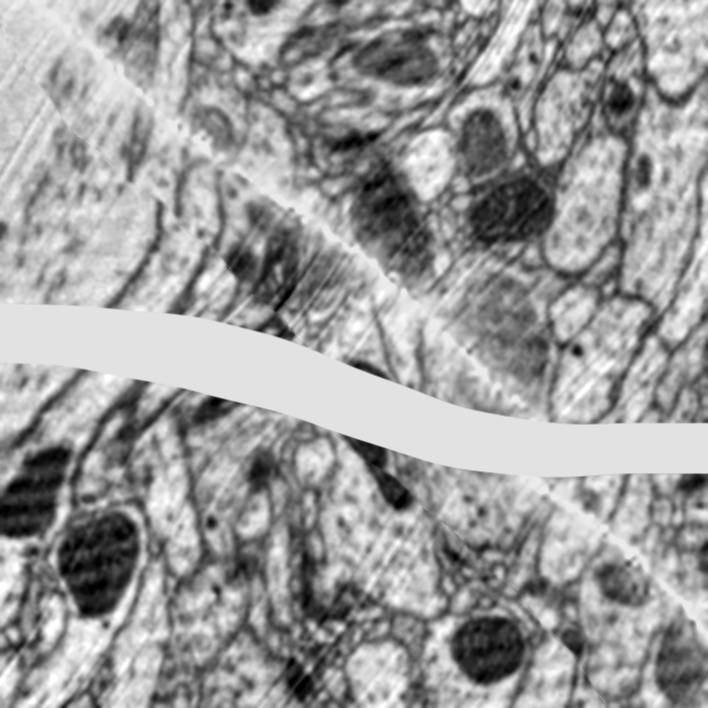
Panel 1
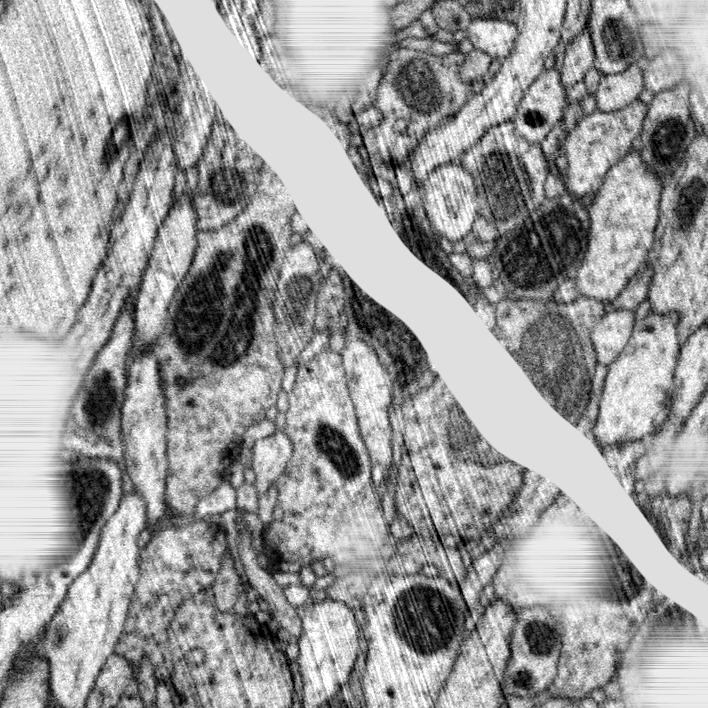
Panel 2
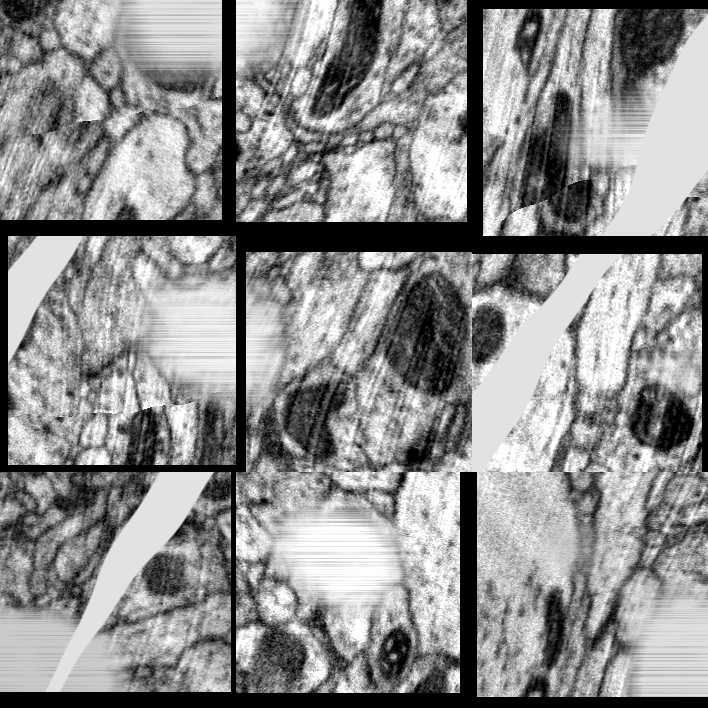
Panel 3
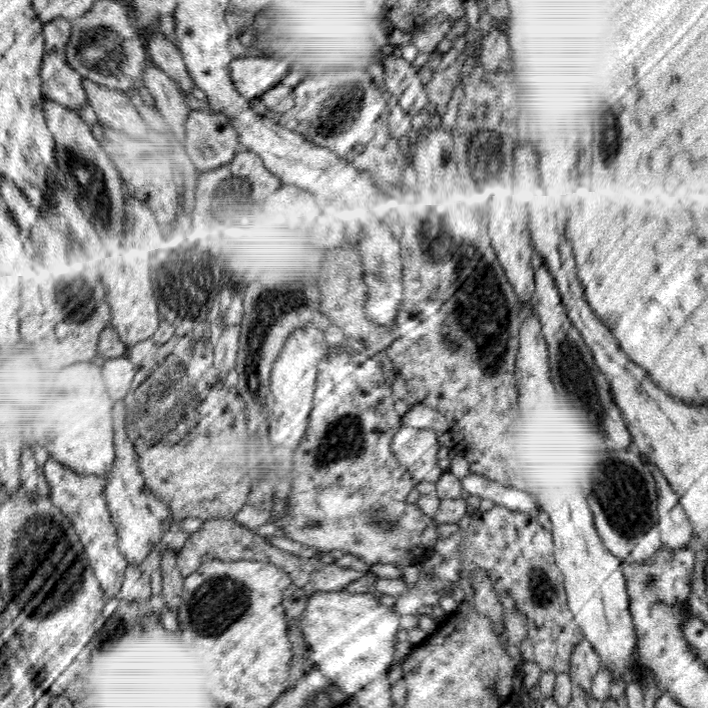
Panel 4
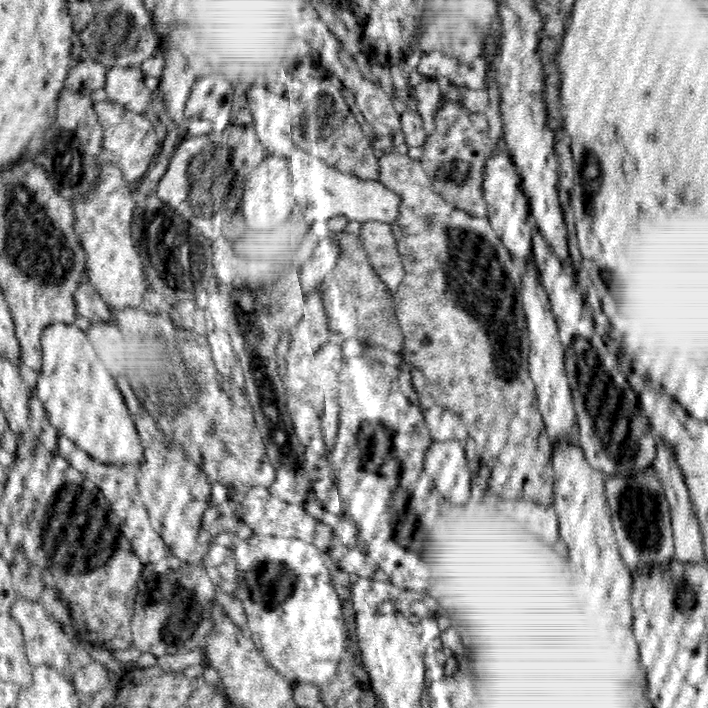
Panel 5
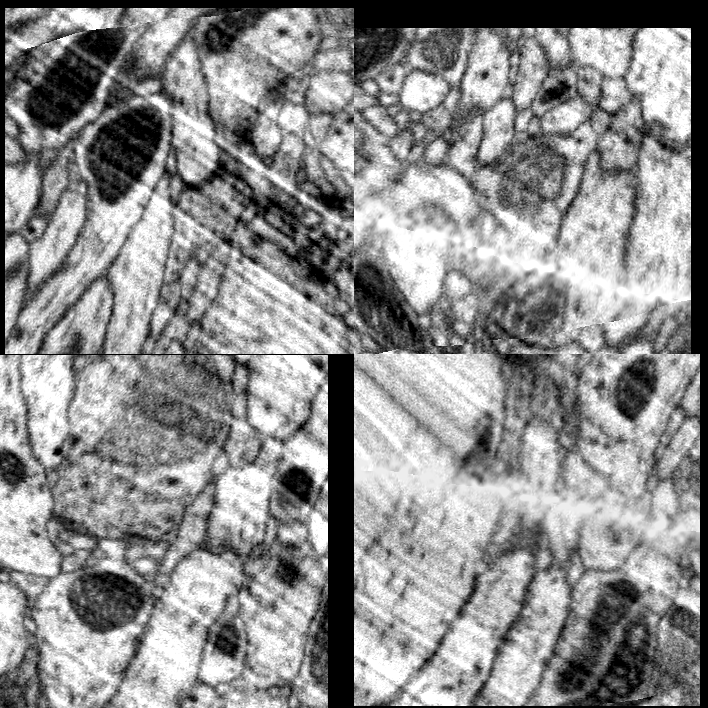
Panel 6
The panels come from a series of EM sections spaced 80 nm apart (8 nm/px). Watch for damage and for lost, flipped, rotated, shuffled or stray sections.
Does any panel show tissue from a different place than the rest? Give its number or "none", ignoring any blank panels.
none

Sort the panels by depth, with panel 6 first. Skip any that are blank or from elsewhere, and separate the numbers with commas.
6, 1, 2, 4, 5, 3

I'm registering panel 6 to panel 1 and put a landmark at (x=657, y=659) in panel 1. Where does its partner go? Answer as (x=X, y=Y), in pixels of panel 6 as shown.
(x=313, y=649)

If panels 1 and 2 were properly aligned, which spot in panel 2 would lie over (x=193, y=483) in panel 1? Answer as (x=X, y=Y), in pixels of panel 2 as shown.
(x=170, y=457)

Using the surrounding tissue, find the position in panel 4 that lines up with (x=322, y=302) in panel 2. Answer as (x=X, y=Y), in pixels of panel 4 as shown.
(x=350, y=291)

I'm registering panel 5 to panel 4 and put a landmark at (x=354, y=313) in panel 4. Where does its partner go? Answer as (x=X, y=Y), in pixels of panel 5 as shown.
(x=366, y=316)

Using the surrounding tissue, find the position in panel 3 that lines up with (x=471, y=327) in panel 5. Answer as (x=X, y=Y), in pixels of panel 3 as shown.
(x=23, y=360)

